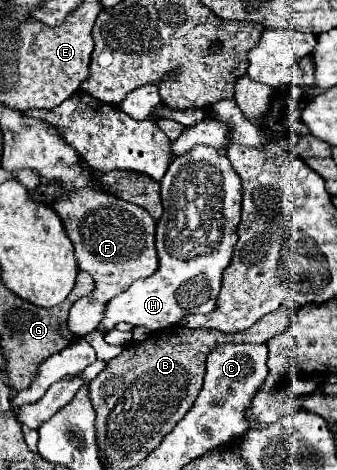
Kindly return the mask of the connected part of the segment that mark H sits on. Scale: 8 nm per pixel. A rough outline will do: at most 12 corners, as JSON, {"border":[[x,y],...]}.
{"border":[[205,144],[161,180],[159,268],[99,324],[155,332],[217,308],[241,180]]}

